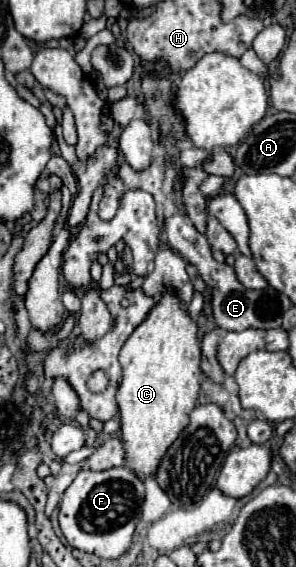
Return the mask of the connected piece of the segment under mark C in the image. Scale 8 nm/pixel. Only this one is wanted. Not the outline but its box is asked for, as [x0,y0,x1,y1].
[116,290,202,478]

